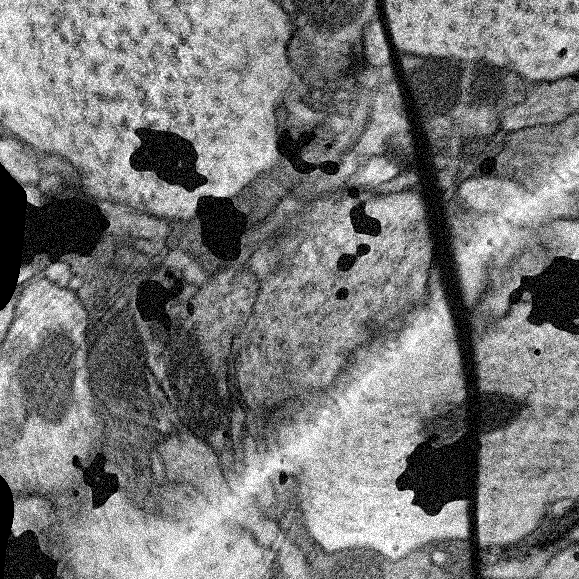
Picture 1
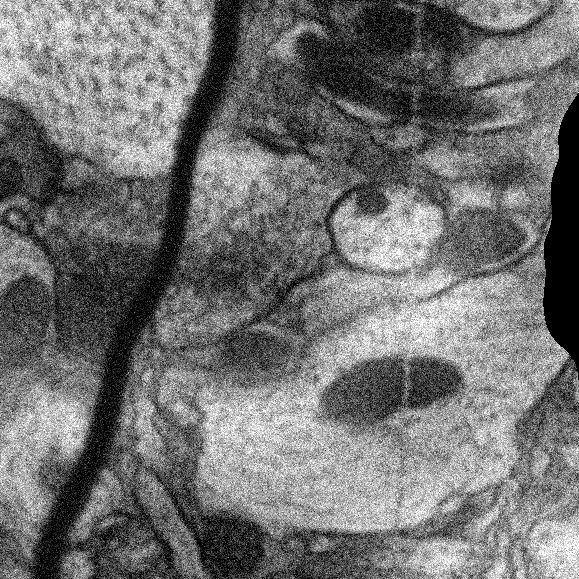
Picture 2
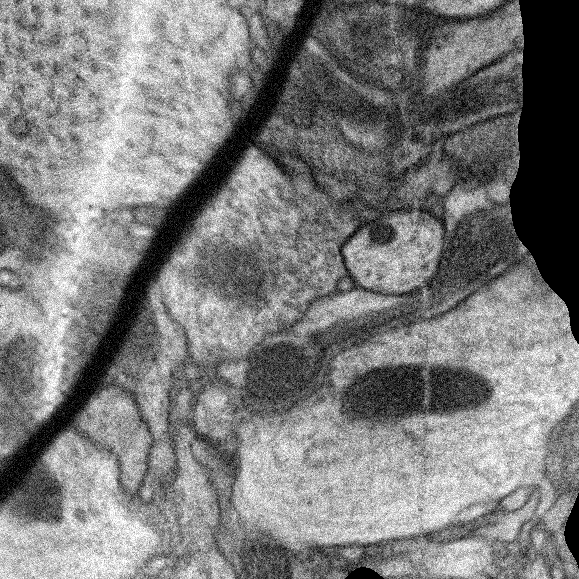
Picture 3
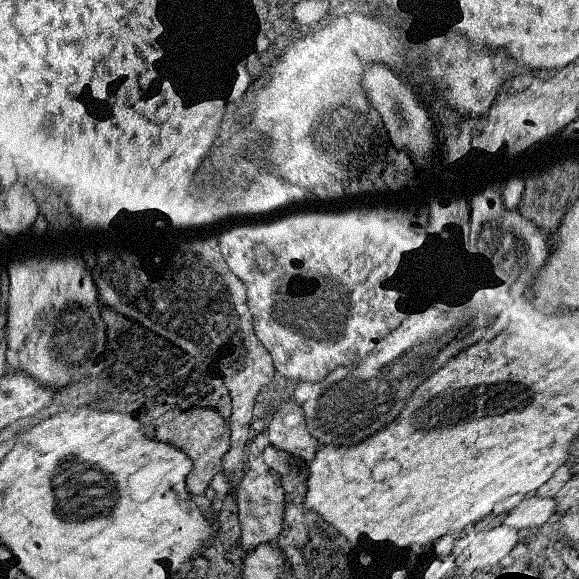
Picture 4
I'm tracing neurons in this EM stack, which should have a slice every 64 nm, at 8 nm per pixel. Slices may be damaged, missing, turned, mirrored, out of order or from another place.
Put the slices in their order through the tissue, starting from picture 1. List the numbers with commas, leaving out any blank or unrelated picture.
1, 2, 3, 4

